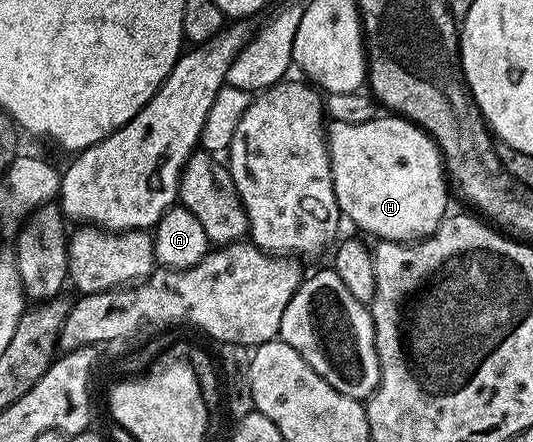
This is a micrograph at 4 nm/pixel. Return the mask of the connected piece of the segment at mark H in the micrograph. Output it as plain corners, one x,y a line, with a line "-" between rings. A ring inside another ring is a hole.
377,116
373,120
365,120
365,124
341,124
334,123
327,132
327,149
331,151
331,175
333,176
333,192
335,199
339,205
340,215
344,219
347,218
356,226
364,235
372,234
372,239
384,240
387,242
406,242
408,244
427,237
443,221
447,210
447,186
449,187
449,175
443,165
443,156
439,152
439,146
431,139
430,134
421,127
416,126
414,122
410,122
408,118
402,116
387,116
391,118
383,118

